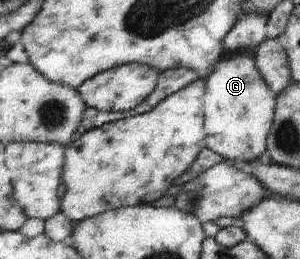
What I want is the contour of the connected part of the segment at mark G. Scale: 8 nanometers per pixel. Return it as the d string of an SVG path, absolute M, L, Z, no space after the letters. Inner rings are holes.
M225 52L222 56L213 64L213 71L204 78L204 130L206 132L204 144L229 163L254 162L267 150L266 137L272 128L276 96L256 68L254 58L246 54L225 54Z

